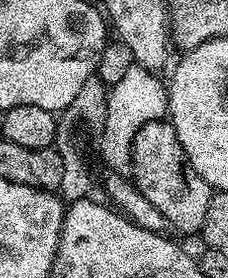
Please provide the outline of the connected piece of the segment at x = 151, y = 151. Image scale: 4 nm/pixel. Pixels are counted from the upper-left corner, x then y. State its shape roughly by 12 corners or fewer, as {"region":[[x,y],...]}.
{"region":[[168,120],[139,127],[131,180],[181,233],[211,190]]}

